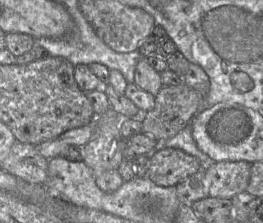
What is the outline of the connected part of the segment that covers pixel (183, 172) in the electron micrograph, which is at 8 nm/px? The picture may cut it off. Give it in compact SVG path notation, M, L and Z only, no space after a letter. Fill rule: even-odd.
M159 146L149 160L146 177L162 187L176 186L202 169L197 157L178 148Z

